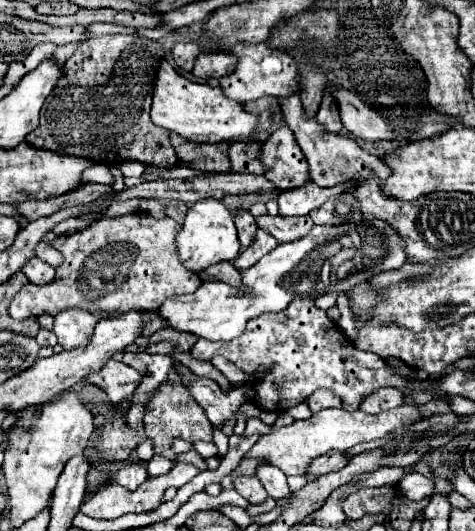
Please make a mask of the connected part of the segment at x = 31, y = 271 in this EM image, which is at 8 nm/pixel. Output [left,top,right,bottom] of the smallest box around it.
[22,257,54,285]

